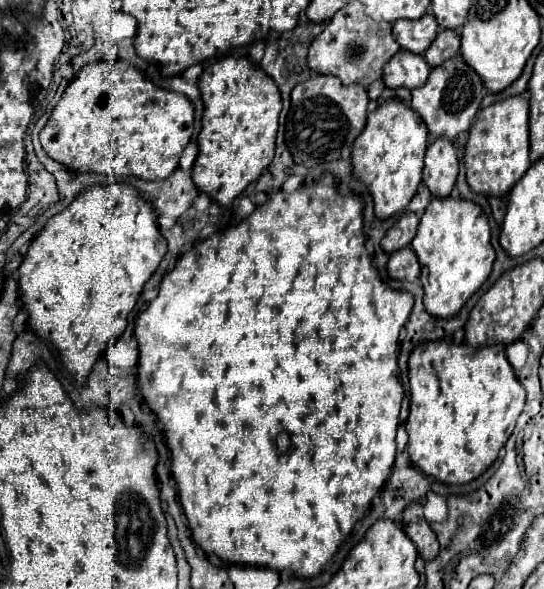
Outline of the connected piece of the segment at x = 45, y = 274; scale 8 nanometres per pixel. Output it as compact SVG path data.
M114 183L108 187L92 185L78 193L74 201L60 213L48 219L40 235L30 245L20 269L18 285L24 309L28 311L28 325L42 339L50 341L62 355L76 383L84 385L96 359L112 345L126 329L128 313L136 299L166 255L166 239L160 233L158 211L148 203L140 191L128 183Z

